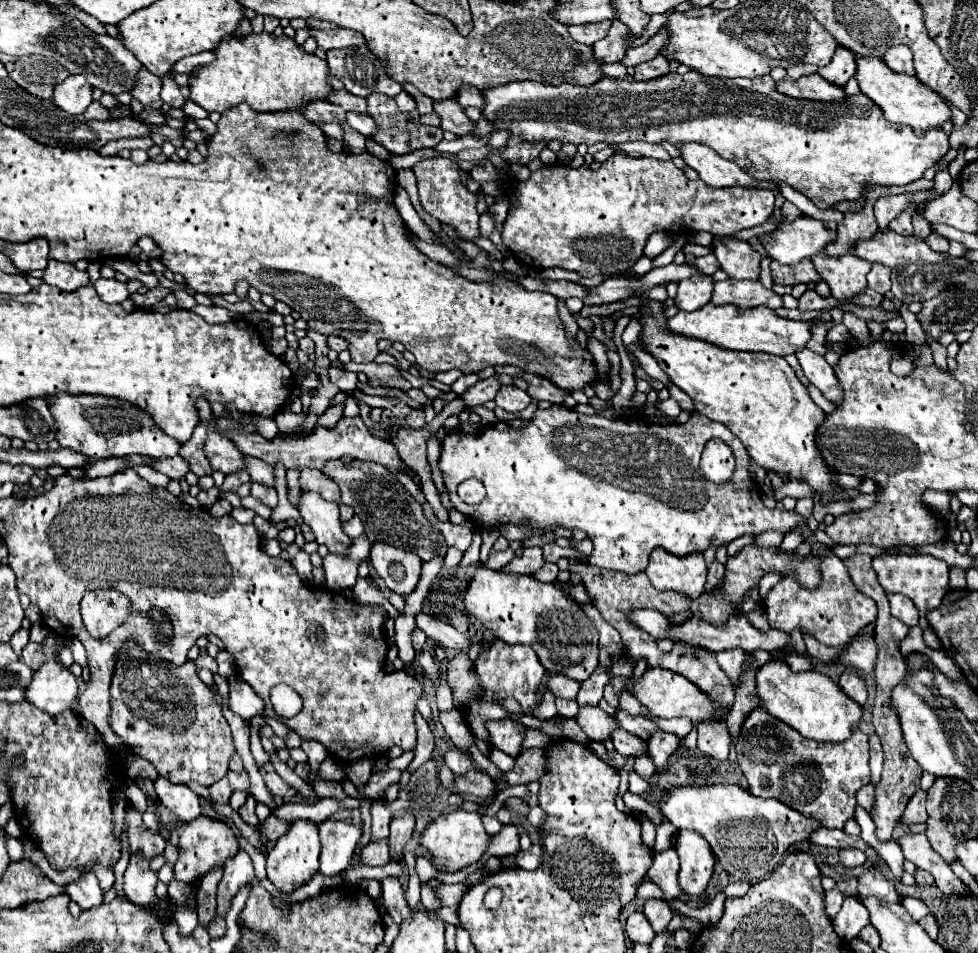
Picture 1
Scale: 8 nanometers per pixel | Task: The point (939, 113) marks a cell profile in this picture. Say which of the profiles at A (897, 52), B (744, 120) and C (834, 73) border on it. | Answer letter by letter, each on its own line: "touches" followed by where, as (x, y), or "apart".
A: touches (896, 71)
B: touches (897, 122)
C: touches (855, 64)

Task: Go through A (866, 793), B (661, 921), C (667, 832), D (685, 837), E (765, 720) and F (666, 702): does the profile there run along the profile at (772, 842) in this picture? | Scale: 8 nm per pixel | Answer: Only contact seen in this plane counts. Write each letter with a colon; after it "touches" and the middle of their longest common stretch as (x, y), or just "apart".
A: apart
B: apart
C: touches (671, 824)
D: touches (703, 837)
E: touches (785, 805)
F: apart

